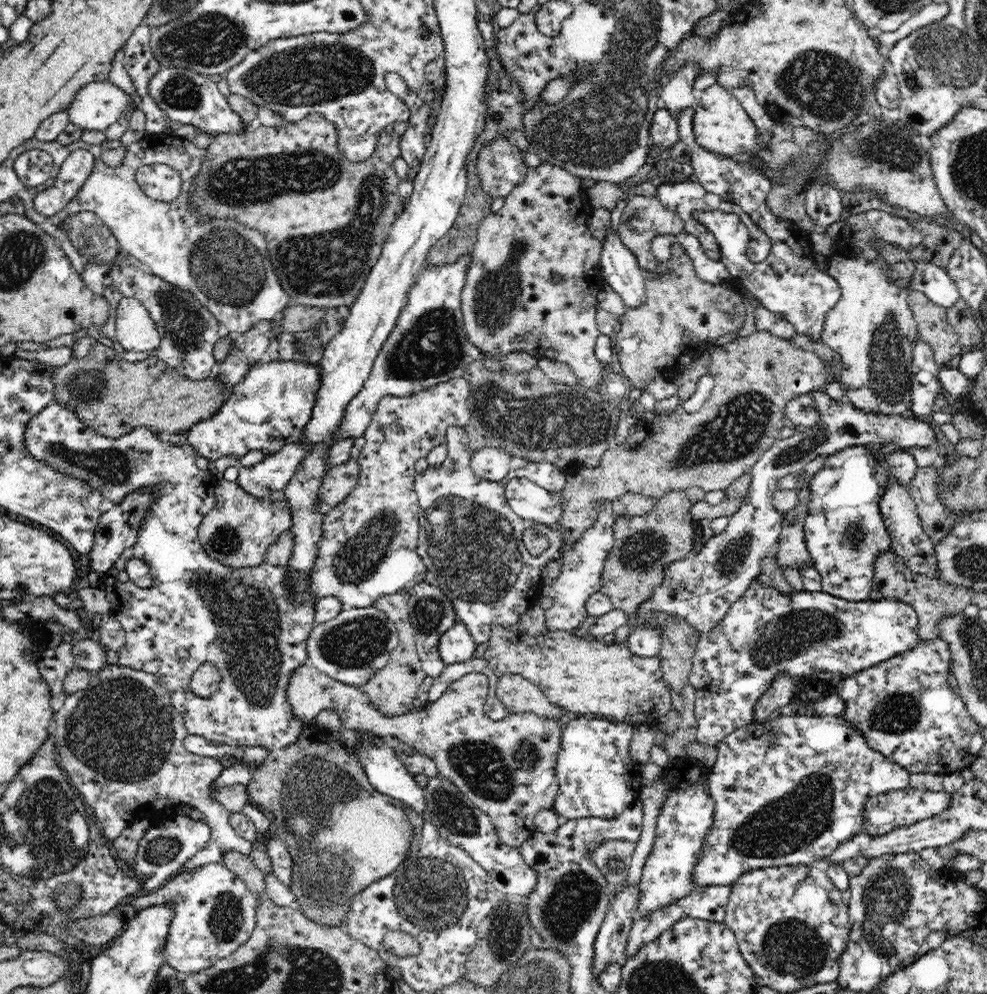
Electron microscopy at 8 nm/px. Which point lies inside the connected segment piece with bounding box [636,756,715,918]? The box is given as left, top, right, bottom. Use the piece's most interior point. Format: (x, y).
(686, 816)

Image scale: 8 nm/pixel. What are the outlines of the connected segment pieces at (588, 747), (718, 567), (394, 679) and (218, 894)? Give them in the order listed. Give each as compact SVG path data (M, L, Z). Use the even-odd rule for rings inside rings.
M581 716L565 724L555 769L560 782L553 810L559 816L568 820L588 817L614 819L639 800L642 791L641 766L635 764L629 754L633 728L633 725L599 717Z
M824 391L812 392L810 396L813 397L816 410L820 412L818 424L805 427L802 433L797 432L791 437L780 439L764 451L756 464L753 464L750 472L750 486L745 494L744 502L732 516L727 517L728 524L722 534L711 537L692 560L667 564L663 582L655 588L655 591L652 591L650 600L642 604L643 612L674 612L688 621L688 624L695 625L700 635L705 635L720 620L724 620L731 604L738 600L748 590L752 580L759 576L762 558L766 558L766 554L769 554L768 548L780 537L783 514L778 512L774 501L779 494L776 486L781 478L788 474L801 474L807 470L809 462L817 456L830 456L851 445L868 446L868 444L890 444L892 442L896 446L906 446L906 450L908 450L910 447L930 447L936 444L935 432L926 422L920 422L920 418L916 416L903 418L897 414L864 412L862 408L856 408L845 399L839 402L832 401Z
M398 593L395 595L386 595L380 597L373 606L378 610L384 611L388 618L395 622L399 632L398 648L394 649L388 664L381 668L366 684L360 684L358 689L368 695L368 700L376 710L384 716L400 716L410 712L413 706L413 700L418 692L419 686L427 677L423 671L421 660L416 648L416 635L413 632L408 610L408 594Z
M222 863L179 873L159 889L132 901L134 914L148 907L172 907L164 960L176 972L188 974L210 968L250 938L256 926L256 902L256 893Z

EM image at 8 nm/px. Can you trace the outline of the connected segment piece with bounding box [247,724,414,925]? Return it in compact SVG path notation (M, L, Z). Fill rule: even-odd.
M312 724L310 727L305 726L302 731L302 736L296 744L288 746L288 748L282 748L282 750L270 752L268 758L262 763L258 764L258 768L253 772L253 777L247 784L249 802L259 806L272 817L272 835L280 838L282 842L287 846L292 860L292 883L289 889L296 895L299 909L304 916L307 916L310 920L319 921L320 924L338 924L342 925L343 917L345 916L346 906L353 896L356 896L362 889L365 889L369 884L382 880L382 878L388 877L399 868L400 864L410 860L408 852L412 848L412 835L414 827L410 823L406 810L400 808L400 812L394 812L396 810L396 800L394 798L388 798L388 796L382 796L382 794L376 791L368 777L366 777L366 771L356 756L350 754L338 741L332 739L329 733L323 731L319 725Z

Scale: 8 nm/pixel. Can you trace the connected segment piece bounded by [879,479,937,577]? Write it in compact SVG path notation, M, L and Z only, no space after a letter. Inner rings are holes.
M898 479L890 480L879 505L882 508L884 524L888 528L888 535L891 538L892 550L902 557L904 564L912 572L927 577L937 577L935 543L923 532L915 502L909 493L909 487L904 487Z

